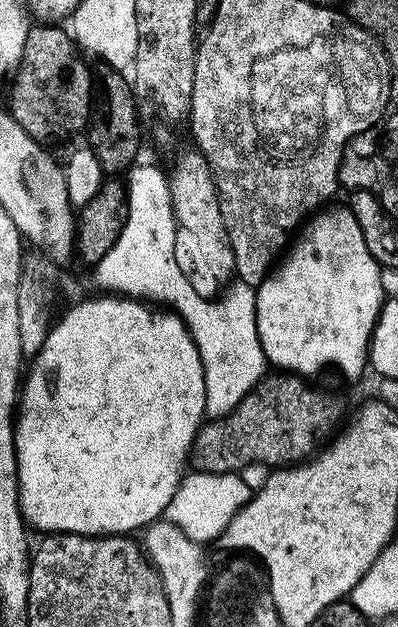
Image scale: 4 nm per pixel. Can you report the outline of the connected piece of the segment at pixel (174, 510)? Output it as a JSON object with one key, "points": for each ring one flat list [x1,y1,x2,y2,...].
{"points":[[188,471,177,486,165,513,166,523,177,526,193,542,207,546,218,541,219,535,233,522,233,518,250,502,253,488,238,472]]}

